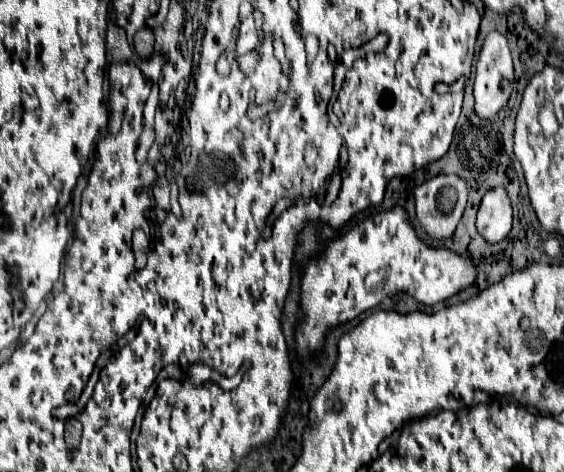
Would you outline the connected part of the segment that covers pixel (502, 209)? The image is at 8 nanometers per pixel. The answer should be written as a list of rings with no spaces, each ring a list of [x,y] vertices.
[[[498,185],[484,193],[478,205],[476,227],[488,243],[498,243],[508,237],[512,229],[512,207],[504,187]]]

